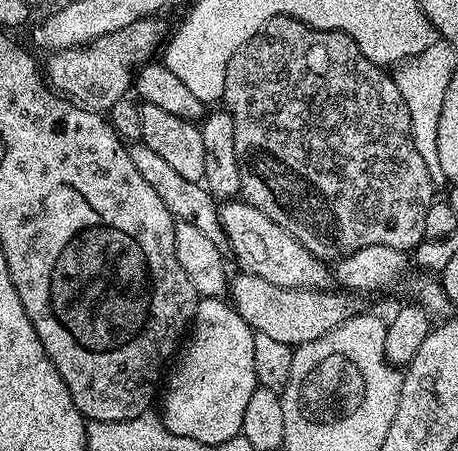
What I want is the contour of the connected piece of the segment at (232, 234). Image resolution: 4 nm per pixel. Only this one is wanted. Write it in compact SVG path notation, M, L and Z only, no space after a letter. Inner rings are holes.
M228 199L219 206L220 222L228 236L232 248L231 254L240 263L239 268L245 273L253 273L274 287L291 289L328 289L330 269L321 258L315 257L290 231L278 227L274 219L266 219L262 211L243 199ZM329 281L329 283L328 283Z

